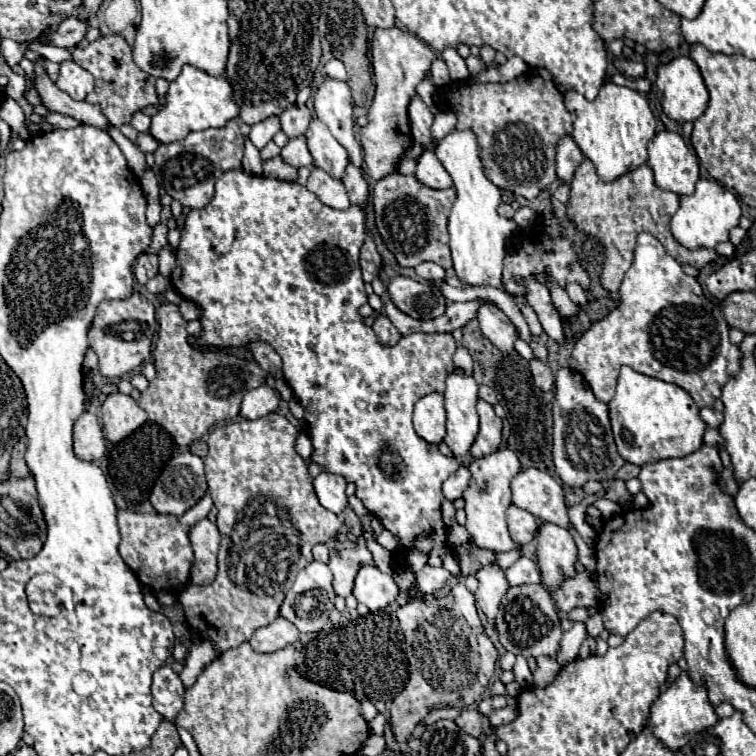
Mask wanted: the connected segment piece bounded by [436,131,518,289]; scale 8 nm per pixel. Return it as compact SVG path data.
M454 131L448 133L436 147L436 157L440 159L440 163L444 165L444 169L452 175L454 179L454 187L458 191L456 203L450 211L448 217L448 233L450 233L450 251L452 251L452 261L454 261L454 271L458 275L458 279L470 287L498 287L504 289L502 285L502 265L504 265L504 257L506 257L506 247L504 247L504 239L512 233L518 231L518 225L510 219L502 219L496 209L500 205L500 189L496 185L492 185L484 171L482 171L482 163L480 163L480 149L476 143L476 137L472 131Z

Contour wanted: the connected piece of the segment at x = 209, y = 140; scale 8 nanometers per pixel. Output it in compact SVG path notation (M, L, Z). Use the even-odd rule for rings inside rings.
M232 119L226 127L190 133L186 139L160 145L154 153L154 173L172 199L178 199L184 207L204 207L214 197L216 179L230 169L242 169L244 137L240 133L238 121Z

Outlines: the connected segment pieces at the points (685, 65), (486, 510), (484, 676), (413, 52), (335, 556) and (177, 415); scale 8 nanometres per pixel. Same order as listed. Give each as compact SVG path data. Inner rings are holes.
M678 57L658 69L656 81L660 103L668 119L676 123L696 121L708 107L708 89L698 65L688 57Z
M498 449L486 459L474 459L470 463L472 485L464 491L464 511L466 511L466 531L470 535L470 543L478 549L488 549L494 553L512 551L516 545L508 535L506 527L506 509L512 505L510 481L520 473L520 461L510 449Z
M464 583L454 585L454 593L436 601L410 601L398 611L400 629L406 637L406 657L410 659L410 681L392 701L390 725L396 741L408 741L414 727L432 709L470 707L482 701L490 677L494 675L496 649L486 637L474 607L474 595Z
M400 27L376 29L372 39L372 67L376 79L376 95L368 111L368 125L360 129L360 143L364 151L364 167L368 177L382 179L396 169L398 157L410 145L410 125L406 115L406 103L410 95L416 95L416 85L424 79L436 53L410 31L400 31Z
M366 547L360 549L336 549L330 553L328 567L334 575L332 587L334 593L340 597L352 595L354 589L354 577L358 573L358 567L362 563L372 563L372 555Z
M162 303L158 309L158 325L158 341L152 351L156 377L150 381L148 389L142 391L138 405L154 423L162 425L180 447L188 447L204 437L214 423L238 419L244 393L264 385L268 373L256 361L196 347L186 333L188 321L174 303Z

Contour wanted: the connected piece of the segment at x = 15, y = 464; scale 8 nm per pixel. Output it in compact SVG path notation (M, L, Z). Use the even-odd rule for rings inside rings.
M20 439L14 449L12 449L12 459L10 459L10 473L14 477L26 477L30 471L28 471L28 465L24 461L24 451L26 451L26 441Z

